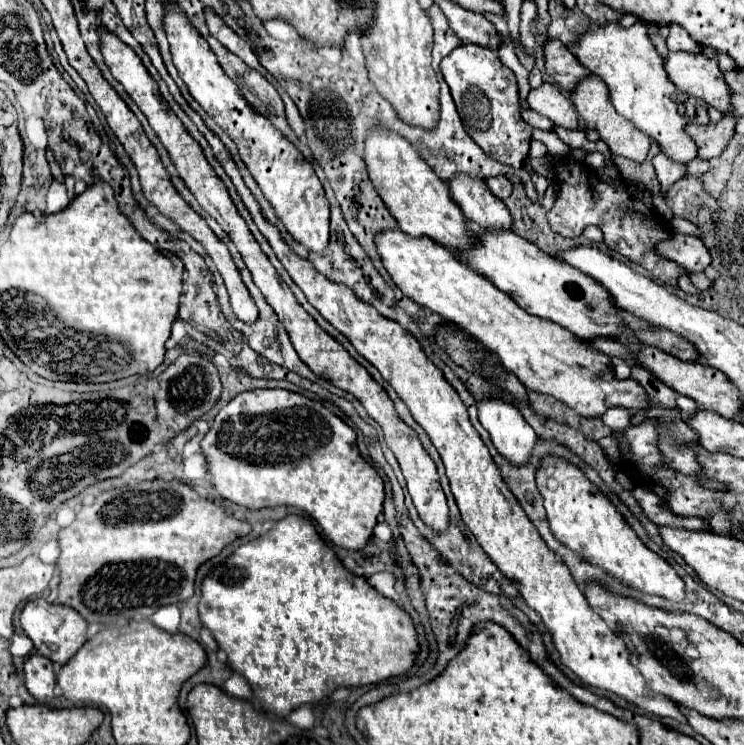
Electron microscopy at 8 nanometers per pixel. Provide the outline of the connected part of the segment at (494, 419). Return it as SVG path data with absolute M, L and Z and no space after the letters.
M484 396L478 402L478 420L506 460L512 464L528 460L538 436L514 404L502 398Z

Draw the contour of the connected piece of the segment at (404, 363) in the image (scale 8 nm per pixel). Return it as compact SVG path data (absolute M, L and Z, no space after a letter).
M114 2L114 6L118 8L118 14L120 14L124 26L142 44L144 52L150 56L152 64L156 66L156 70L168 84L168 90L174 96L174 100L194 120L198 130L210 142L218 162L224 166L226 174L232 178L232 182L234 182L238 194L242 196L248 212L252 214L258 230L264 234L264 238L268 240L268 244L272 246L278 260L284 264L284 268L292 276L292 280L306 294L308 302L334 328L338 328L370 364L374 364L380 370L382 378L404 400L404 404L412 412L414 420L428 432L432 444L440 452L440 458L446 466L446 476L450 480L450 488L452 488L452 494L460 508L464 524L476 536L478 544L492 558L492 562L498 566L498 570L504 572L510 580L518 582L518 592L522 594L526 604L532 606L542 616L544 624L552 632L552 638L560 652L562 664L566 668L570 668L572 672L576 672L592 688L614 692L614 694L622 696L624 700L628 700L630 704L634 704L650 714L668 716L668 718L676 718L678 722L686 722L686 718L682 716L682 712L670 698L664 698L662 694L656 694L654 690L650 690L650 686L644 682L644 678L638 674L638 670L630 664L628 648L624 646L624 642L620 638L616 638L614 632L588 606L588 602L586 602L582 590L576 586L576 580L572 578L568 566L564 566L564 560L558 554L552 554L552 550L548 550L546 542L540 538L538 530L532 526L532 522L524 514L524 508L516 502L516 496L510 494L488 448L484 446L480 434L474 430L474 426L468 418L466 406L460 400L458 392L446 382L440 368L424 354L424 350L422 350L420 342L414 338L414 334L408 334L408 330L404 330L398 322L384 318L374 306L360 302L360 298L356 298L356 292L348 290L348 286L344 286L340 282L328 282L328 278L324 278L324 274L320 274L306 258L296 256L288 248L280 230L262 216L262 210L260 210L256 198L252 196L252 192L248 190L248 186L244 184L228 148L204 124L204 120L188 106L188 102L182 98L176 82L170 78L170 74L160 58L160 52L156 50L156 38L146 22L144 2Z

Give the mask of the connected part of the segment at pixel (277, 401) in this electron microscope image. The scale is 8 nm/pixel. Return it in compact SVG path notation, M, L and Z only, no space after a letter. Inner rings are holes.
M250 390L238 394L214 418L210 432L202 440L216 492L250 510L294 506L308 512L324 534L346 550L360 550L368 544L378 514L384 504L384 482L362 458L356 446L356 432L320 402L290 390Z

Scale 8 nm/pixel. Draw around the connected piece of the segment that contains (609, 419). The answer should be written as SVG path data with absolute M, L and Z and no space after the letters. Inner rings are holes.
M610 408L604 416L602 416L602 422L606 426L610 426L614 432L623 433L628 426L630 426L630 418L628 418L628 412L624 412L622 408Z

